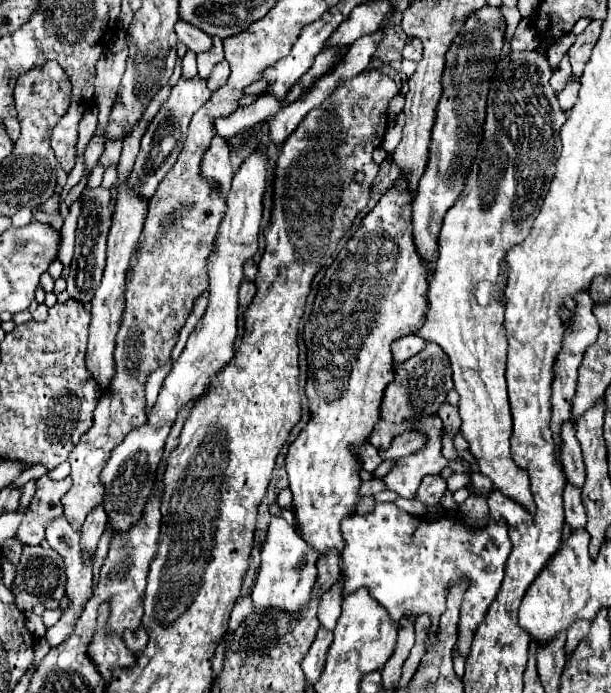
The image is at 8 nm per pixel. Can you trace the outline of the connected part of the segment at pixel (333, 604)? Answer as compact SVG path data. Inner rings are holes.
M337 583L331 591L327 591L321 597L319 615L317 615L321 627L325 627L327 631L333 631L335 623L337 623L337 617L339 617L339 611L341 611L341 599L339 599L339 583Z

